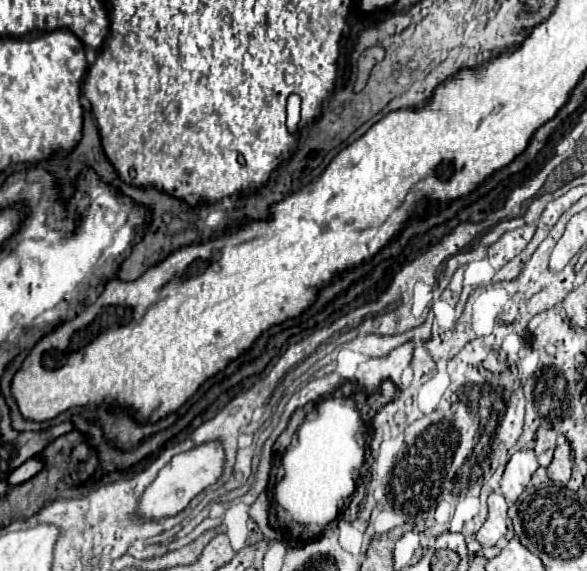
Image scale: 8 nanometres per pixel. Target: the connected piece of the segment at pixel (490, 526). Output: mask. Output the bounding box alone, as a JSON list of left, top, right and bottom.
[476,492,506,546]

